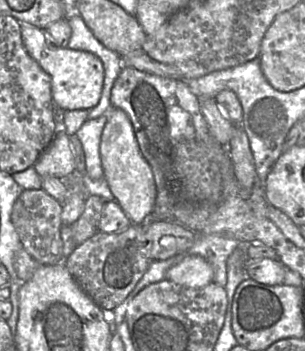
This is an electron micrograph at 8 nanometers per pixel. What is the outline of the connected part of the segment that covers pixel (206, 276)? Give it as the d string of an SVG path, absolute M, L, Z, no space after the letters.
M189 255L166 272L166 280L188 288L202 288L213 282L212 266L199 255Z

